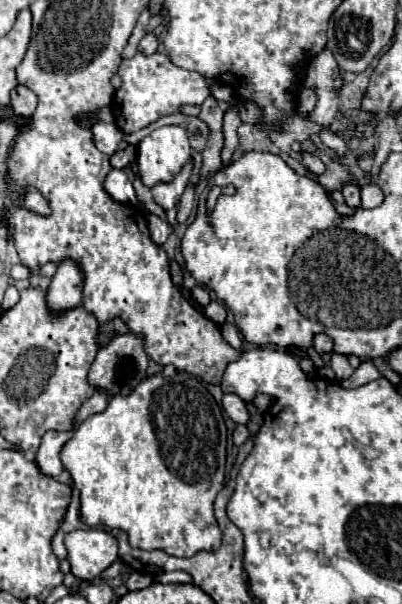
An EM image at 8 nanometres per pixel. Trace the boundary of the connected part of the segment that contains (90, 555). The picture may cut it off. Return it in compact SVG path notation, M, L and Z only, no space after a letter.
M88 528L74 530L64 538L68 550L68 562L72 566L72 574L78 580L96 580L108 566L118 560L118 544L116 538L104 530Z

